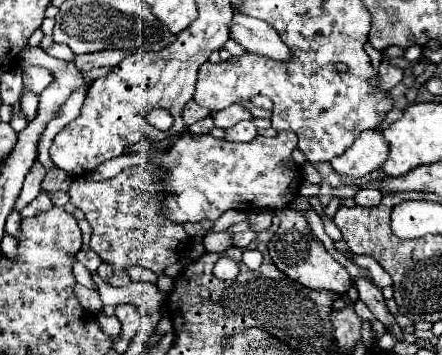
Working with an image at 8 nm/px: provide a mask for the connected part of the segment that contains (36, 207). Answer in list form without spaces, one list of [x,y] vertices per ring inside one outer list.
[[[41,191],[25,209],[21,209],[21,217],[33,217],[37,213],[43,213],[47,209],[53,207],[53,201],[51,201],[51,195],[47,191]]]

